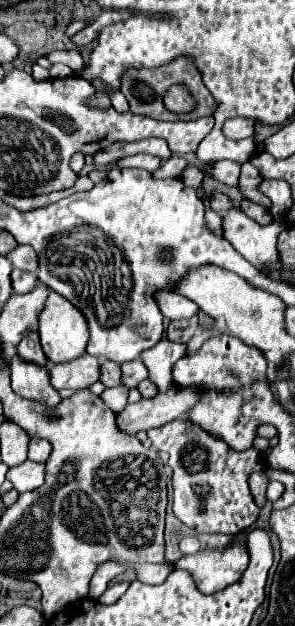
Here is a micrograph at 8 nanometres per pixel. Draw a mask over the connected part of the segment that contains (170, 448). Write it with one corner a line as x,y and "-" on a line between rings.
172,420
160,428
148,430
148,438
152,440
154,448
168,452
168,464
174,470
172,484
174,484
174,514
178,520
182,520
186,526
194,528
196,532
204,534
230,534
234,536
238,530
244,530
252,526
260,514
260,506
254,502
254,496
248,486
250,474
258,470
266,470
266,458
256,448
248,448
244,452
238,452
230,448
224,440
218,440
218,436
212,436
208,432
202,432
200,428
194,428
188,420

